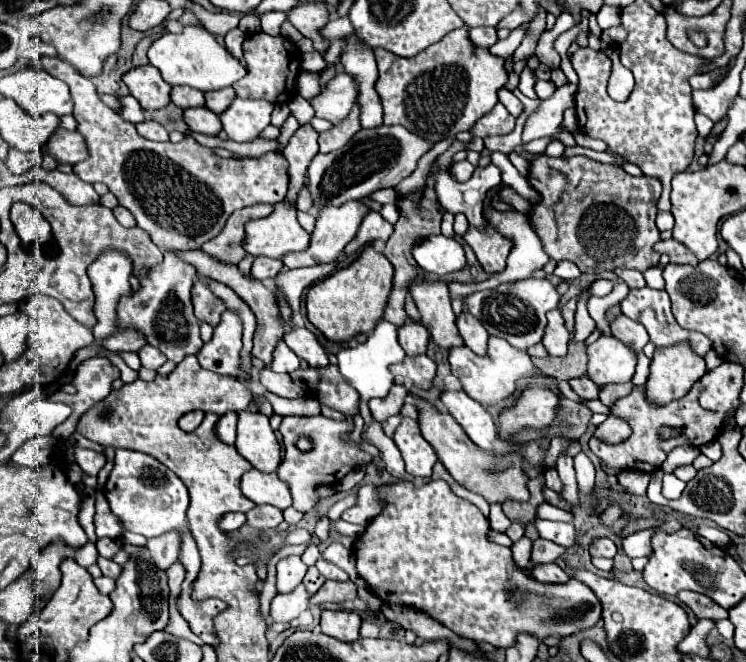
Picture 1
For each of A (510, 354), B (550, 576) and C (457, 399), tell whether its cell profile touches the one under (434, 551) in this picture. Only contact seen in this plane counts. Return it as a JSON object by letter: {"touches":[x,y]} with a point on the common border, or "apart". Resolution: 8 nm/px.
{"A":"apart","B":{"touches":[550,583]},"C":"apart"}

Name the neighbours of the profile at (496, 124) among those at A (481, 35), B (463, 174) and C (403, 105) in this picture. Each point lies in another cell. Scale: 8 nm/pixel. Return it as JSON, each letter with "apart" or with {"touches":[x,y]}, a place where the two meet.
{"A":"apart","B":"apart","C":{"touches":[483,115]}}

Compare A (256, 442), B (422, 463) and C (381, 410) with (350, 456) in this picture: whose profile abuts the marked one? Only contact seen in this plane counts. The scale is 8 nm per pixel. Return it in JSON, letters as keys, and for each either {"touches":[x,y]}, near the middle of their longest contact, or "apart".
{"A":{"touches":[282,459]},"B":"apart","C":"apart"}

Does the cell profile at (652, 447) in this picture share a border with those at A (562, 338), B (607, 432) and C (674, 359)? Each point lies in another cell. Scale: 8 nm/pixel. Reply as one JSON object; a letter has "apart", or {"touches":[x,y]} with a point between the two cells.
{"A":"apart","B":{"touches":[620,441]},"C":{"touches":[670,401]}}

